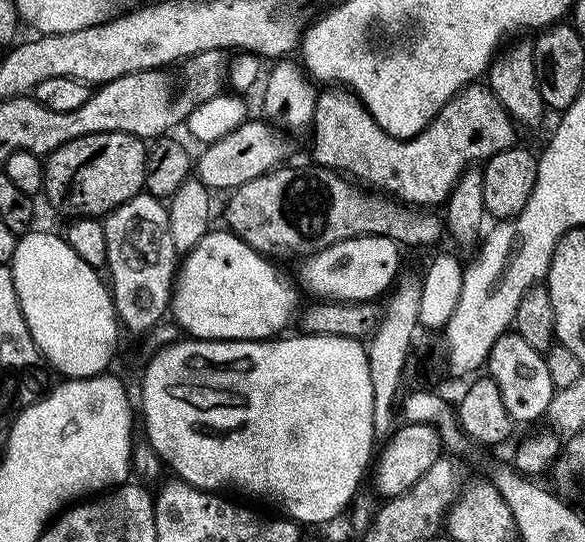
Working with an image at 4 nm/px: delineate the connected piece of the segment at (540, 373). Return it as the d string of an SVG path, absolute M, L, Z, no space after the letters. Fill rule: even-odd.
M514 329L505 332L497 341L493 341L493 349L485 364L485 371L501 389L501 402L509 417L517 425L535 423L546 416L549 405L557 390L557 382L551 376L551 367L547 364L548 356L544 352L533 349Z

